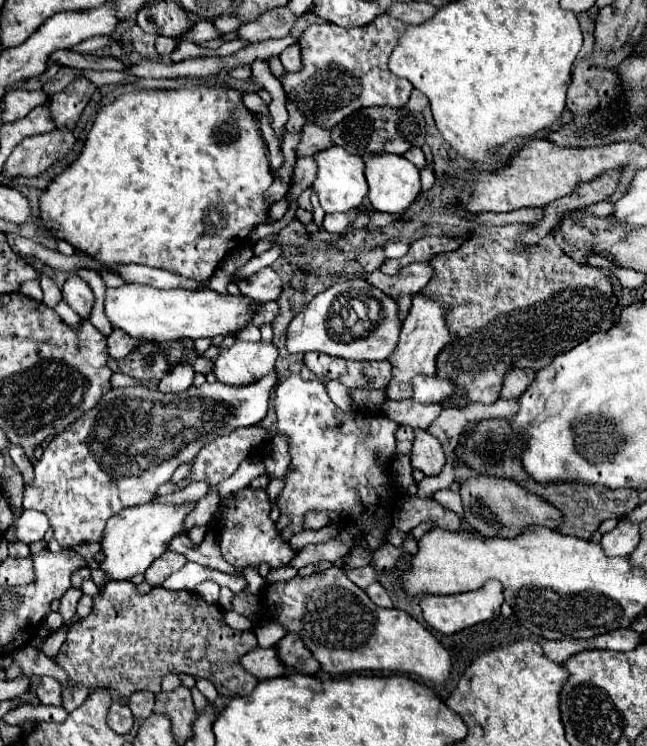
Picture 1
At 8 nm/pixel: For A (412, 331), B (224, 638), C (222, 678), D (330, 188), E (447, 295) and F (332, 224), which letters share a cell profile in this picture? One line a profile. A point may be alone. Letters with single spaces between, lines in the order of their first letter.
A
B C
D
E
F

